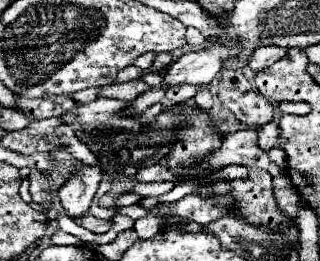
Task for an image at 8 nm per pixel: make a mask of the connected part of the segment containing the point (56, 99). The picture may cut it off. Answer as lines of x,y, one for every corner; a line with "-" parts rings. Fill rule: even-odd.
46,96
40,100
28,100
28,98
18,98
20,108
24,108
26,112
34,114
34,118
52,118
52,116
62,116
70,110
74,110
74,106
78,106
76,100
72,100
70,96

